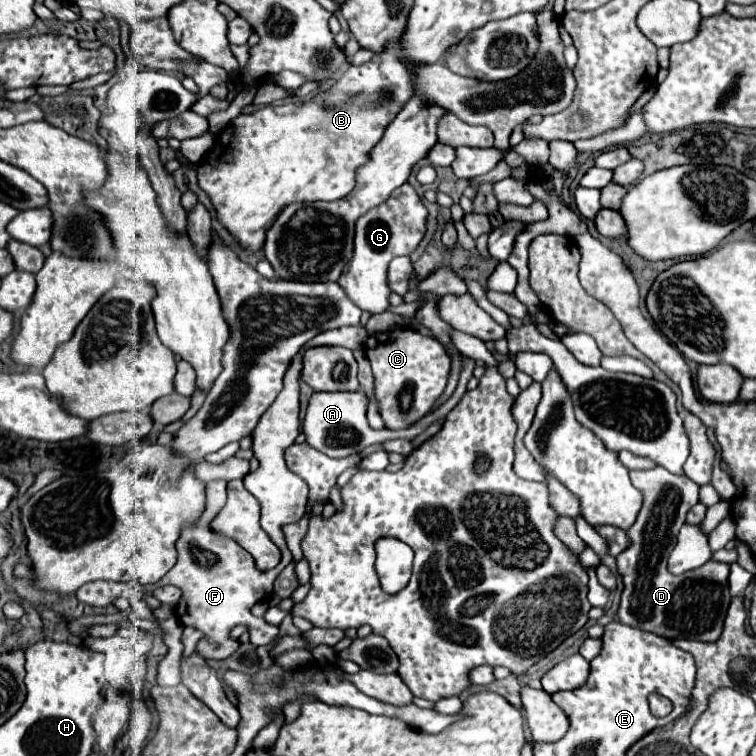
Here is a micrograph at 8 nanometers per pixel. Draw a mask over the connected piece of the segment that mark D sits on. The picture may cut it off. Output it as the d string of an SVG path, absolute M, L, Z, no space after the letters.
M664 467L630 471L630 479L634 487L644 493L644 505L636 523L626 531L630 537L630 547L616 557L618 573L624 581L622 601L618 607L620 621L666 639L694 639L706 643L716 641L724 629L724 617L732 601L728 589L730 565L708 561L706 565L682 575L672 575L668 571L672 541L676 541L682 527L682 505L698 503L698 485L688 477L672 475Z

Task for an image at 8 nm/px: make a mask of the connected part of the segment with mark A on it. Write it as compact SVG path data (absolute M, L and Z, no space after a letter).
M466 357L458 385L452 396L435 412L426 415L414 425L397 431L389 429L374 430L368 425L368 419L366 419L368 397L366 397L362 391L358 391L358 393L314 393L314 395L310 397L310 405L308 405L308 411L306 411L306 417L304 417L304 425L302 425L304 435L306 435L306 441L308 441L314 449L326 453L328 457L348 457L348 455L360 453L360 451L362 451L364 447L368 447L368 445L382 443L390 439L401 438L411 441L430 424L438 419L445 418L458 404L467 391L466 386L469 379L473 376L474 369L475 360Z

